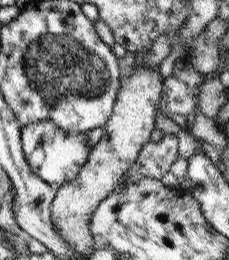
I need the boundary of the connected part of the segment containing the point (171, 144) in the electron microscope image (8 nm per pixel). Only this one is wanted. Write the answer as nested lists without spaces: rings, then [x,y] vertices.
[[[173,134],[165,137],[157,143],[150,141],[140,150],[139,160],[135,161],[132,168],[124,174],[121,184],[138,182],[144,176],[161,179],[163,174],[171,170],[171,166],[177,162],[177,136]]]

